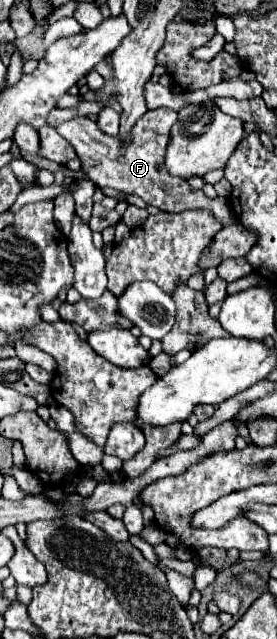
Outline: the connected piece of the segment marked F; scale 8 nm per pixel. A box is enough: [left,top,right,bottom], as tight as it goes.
[57,109,235,225]

